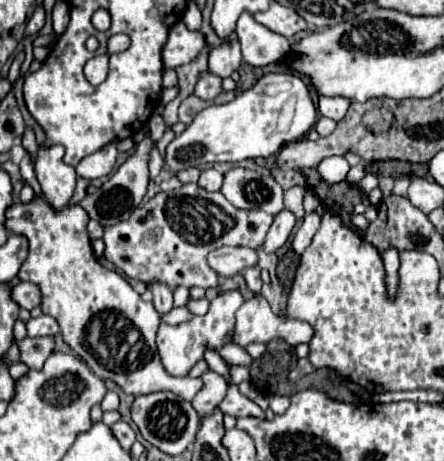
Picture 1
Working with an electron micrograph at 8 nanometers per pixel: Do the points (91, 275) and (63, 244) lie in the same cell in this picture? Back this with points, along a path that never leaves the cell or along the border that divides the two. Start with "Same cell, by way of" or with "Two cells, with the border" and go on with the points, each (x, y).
Same cell, by way of (81, 257)

